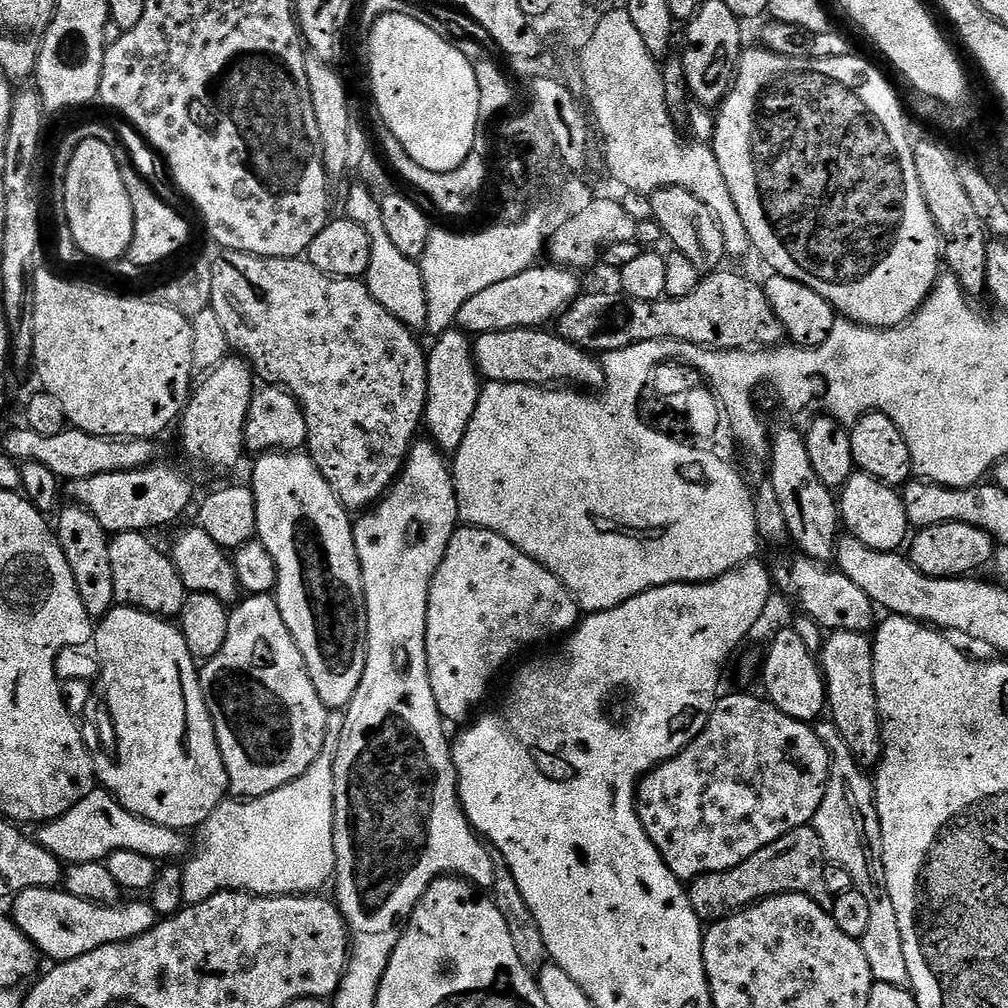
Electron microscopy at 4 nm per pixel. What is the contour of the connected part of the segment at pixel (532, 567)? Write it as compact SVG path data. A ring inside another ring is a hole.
M457 527L430 582L426 614L426 662L430 690L434 690L434 702L438 702L441 716L448 722L467 721L477 711L475 708L487 698L488 687L507 666L511 656L543 640L552 640L555 636L567 637L581 619L580 603L559 578L546 570L546 566L522 554L518 546L506 542L506 538L502 538L502 534L494 534L494 530Z

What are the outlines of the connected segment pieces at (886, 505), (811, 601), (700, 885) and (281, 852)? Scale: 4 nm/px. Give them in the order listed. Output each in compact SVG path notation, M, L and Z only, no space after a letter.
M856 470L852 477L844 483L838 492L838 507L843 527L851 536L858 538L858 542L866 542L870 550L882 550L883 552L900 552L909 543L910 525L906 518L906 506L904 497L891 484L883 484L878 478L870 474Z
M797 555L795 559L775 570L774 584L779 591L781 588L786 595L793 596L800 603L799 611L803 615L809 616L824 630L865 634L873 631L878 620L878 616L872 613L873 602L869 596L862 594L862 590L858 590L858 586L854 586L854 582L850 582L850 578L846 578L839 570L809 560L807 556Z
M815 827L795 828L782 834L782 838L770 842L770 846L762 846L758 854L750 854L746 862L725 872L702 874L697 880L691 881L688 888L690 906L694 906L694 914L698 914L702 922L726 920L733 912L738 912L749 904L782 894L802 894L828 906L834 899L834 892L833 889L828 889L824 864L826 865L826 857L822 838Z
M324 747L320 751L319 760L315 760L298 780L282 786L265 796L259 796L253 800L241 800L239 798L225 799L210 814L210 818L202 825L200 836L200 849L191 853L190 859L183 865L184 870L184 903L185 905L197 904L206 898L210 898L216 892L225 890L239 890L250 892L254 896L298 896L301 894L316 894L321 891L324 883L331 881L336 874L336 855L334 854L334 758L335 751L331 747Z

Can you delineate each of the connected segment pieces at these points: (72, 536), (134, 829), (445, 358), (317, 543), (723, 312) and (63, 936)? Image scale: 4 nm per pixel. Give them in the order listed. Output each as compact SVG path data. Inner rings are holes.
M79 506L71 507L59 509L55 517L57 520L54 520L54 531L62 546L62 554L66 554L66 562L70 562L70 574L74 574L78 598L82 598L82 606L86 606L86 614L93 618L103 618L116 604L114 573L110 571L110 536L98 518L94 518L94 514Z
M93 790L90 794L86 794L86 798L82 798L82 802L78 802L78 806L74 806L66 814L62 814L62 818L39 825L38 832L40 832L38 833L40 845L46 850L50 850L50 854L54 854L68 866L86 862L104 862L116 852L142 854L157 862L176 862L181 859L179 856L187 857L190 852L188 840L184 837L187 835L182 834L181 829L158 826L154 822L136 816L130 810L123 808L107 790Z
M459 330L443 332L435 337L436 345L428 357L428 401L424 407L423 423L433 444L444 454L454 454L462 446L464 432L474 418L482 387L482 377L472 357L472 340Z
M303 451L265 452L257 455L255 460L256 465L252 468L250 487L252 496L256 499L256 535L266 546L266 550L270 550L270 558L274 558L274 566L278 570L274 599L282 614L282 622L286 622L286 630L290 630L290 634L306 662L310 682L314 682L314 690L318 690L318 698L322 698L322 702L330 710L347 709L348 703L354 698L354 690L358 690L358 682L362 682L362 674L366 670L366 654L368 653L368 611L364 605L364 579L360 569L358 550L354 542L353 517L348 509L342 506L342 502L338 502L334 490L330 490L330 482L326 482L326 478L322 478L318 466L314 466L312 457Z
M717 270L709 272L701 279L698 286L694 286L694 290L690 290L690 294L686 294L686 298L674 298L673 296L664 296L661 300L654 302L642 302L633 296L625 296L617 294L611 296L608 292L588 292L577 296L576 301L558 317L554 324L554 331L556 335L561 336L566 342L570 342L574 346L584 349L585 352L593 354L607 354L609 352L617 352L626 346L634 346L638 342L654 342L655 340L677 340L678 342L686 342L694 346L702 346L703 348L718 348L721 352L735 352L737 350L756 350L766 349L773 346L780 346L785 343L786 337L784 335L784 327L782 322L778 322L778 314L774 314L774 310L770 306L770 302L766 298L763 287L759 283L755 284L752 280L747 280L744 276L739 276L736 272L724 272L725 270Z
M27 888L22 890L11 901L10 915L16 921L16 925L25 932L29 940L36 945L41 953L49 956L49 961L73 960L82 954L90 954L90 950L98 950L98 946L113 944L119 940L132 940L136 936L146 934L158 922L156 911L151 903L136 898L133 904L122 902L117 906L105 906L103 904L91 904L82 898L74 898L69 892L56 888Z

